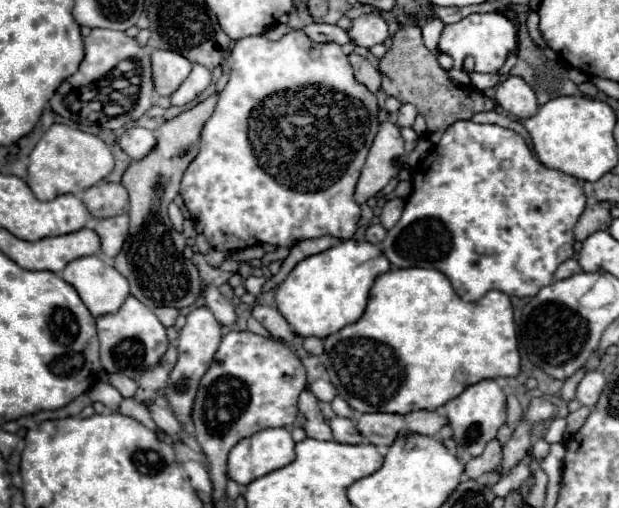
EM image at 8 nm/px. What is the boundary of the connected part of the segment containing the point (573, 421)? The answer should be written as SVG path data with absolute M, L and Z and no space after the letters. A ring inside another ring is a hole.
M579 407L577 411L569 413L569 415L567 415L567 433L573 435L575 431L579 431L581 425L585 423L585 419L589 417L589 413L591 413L589 407Z

